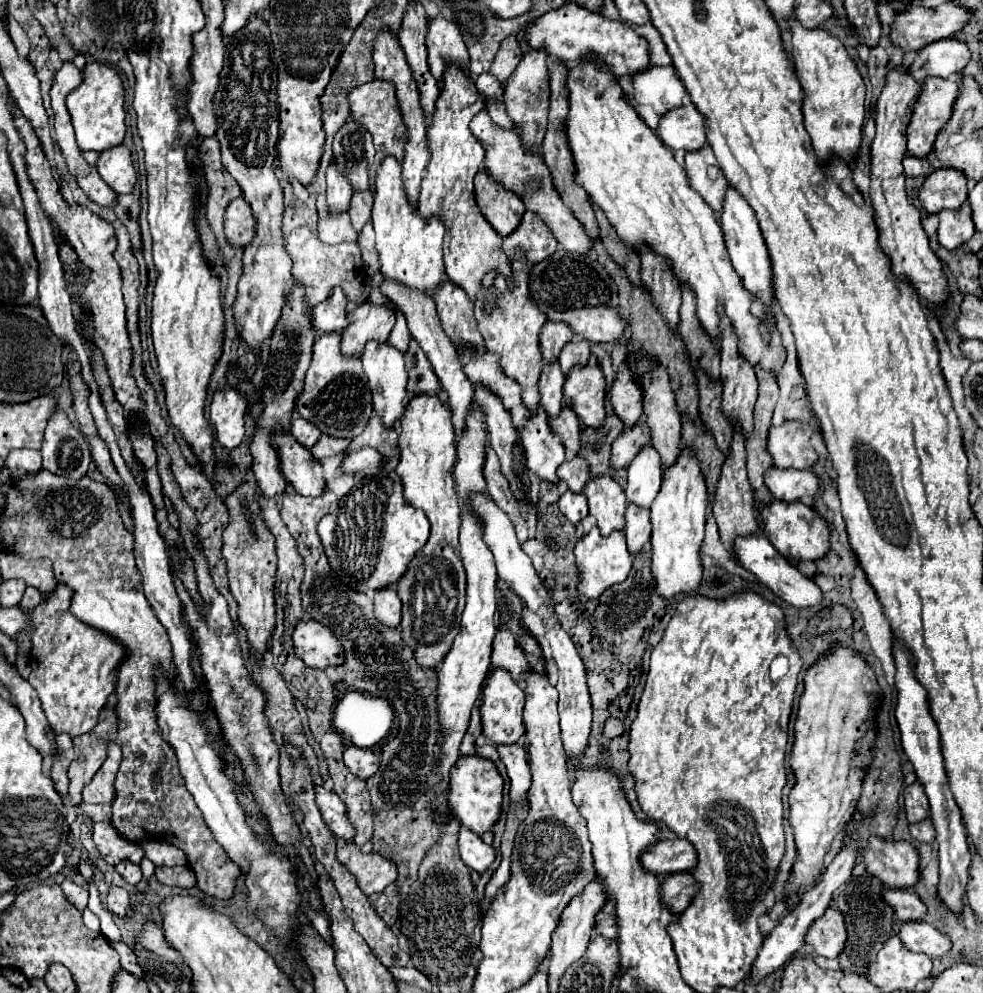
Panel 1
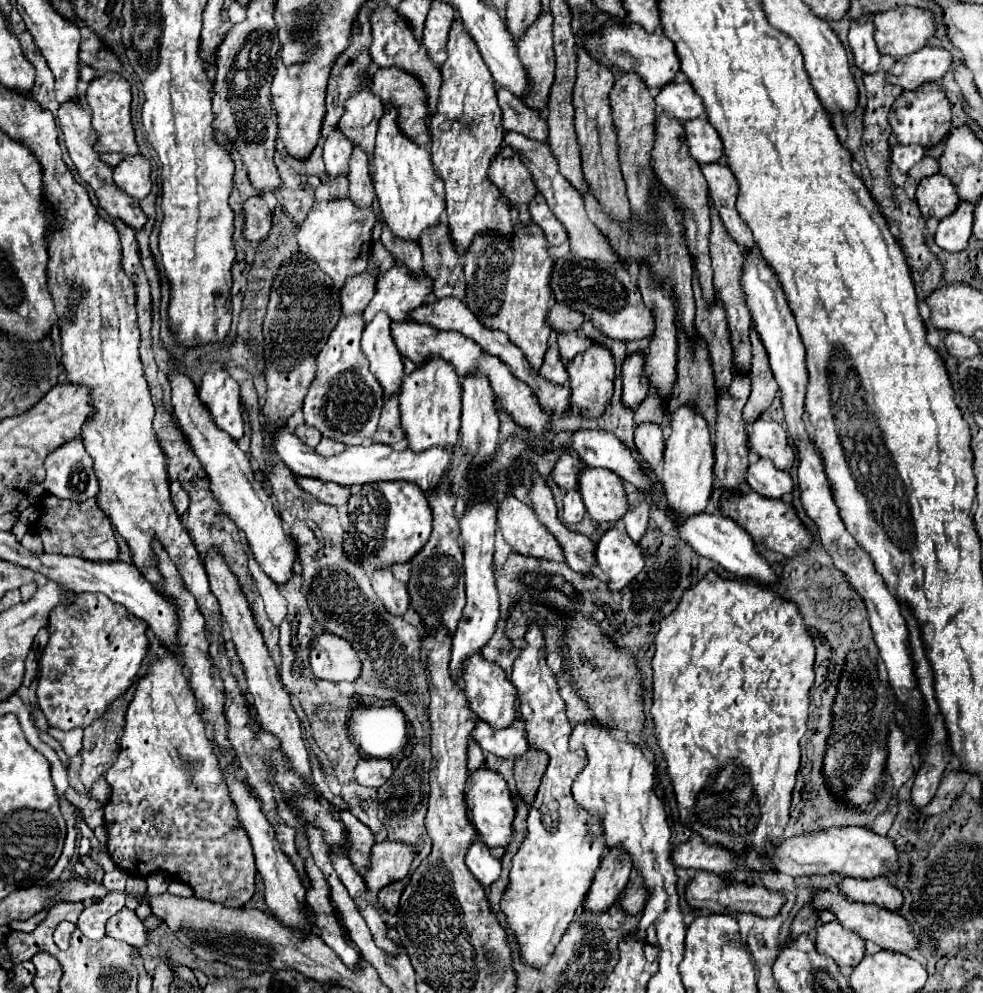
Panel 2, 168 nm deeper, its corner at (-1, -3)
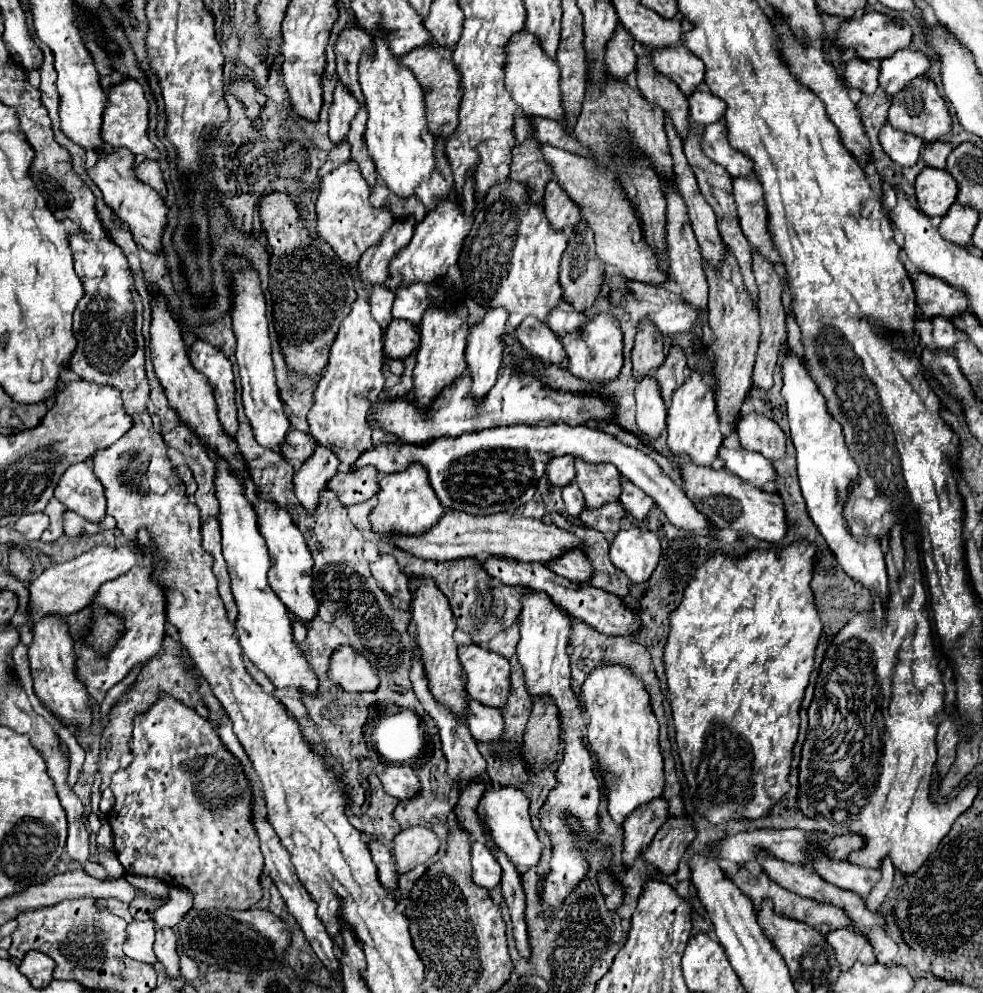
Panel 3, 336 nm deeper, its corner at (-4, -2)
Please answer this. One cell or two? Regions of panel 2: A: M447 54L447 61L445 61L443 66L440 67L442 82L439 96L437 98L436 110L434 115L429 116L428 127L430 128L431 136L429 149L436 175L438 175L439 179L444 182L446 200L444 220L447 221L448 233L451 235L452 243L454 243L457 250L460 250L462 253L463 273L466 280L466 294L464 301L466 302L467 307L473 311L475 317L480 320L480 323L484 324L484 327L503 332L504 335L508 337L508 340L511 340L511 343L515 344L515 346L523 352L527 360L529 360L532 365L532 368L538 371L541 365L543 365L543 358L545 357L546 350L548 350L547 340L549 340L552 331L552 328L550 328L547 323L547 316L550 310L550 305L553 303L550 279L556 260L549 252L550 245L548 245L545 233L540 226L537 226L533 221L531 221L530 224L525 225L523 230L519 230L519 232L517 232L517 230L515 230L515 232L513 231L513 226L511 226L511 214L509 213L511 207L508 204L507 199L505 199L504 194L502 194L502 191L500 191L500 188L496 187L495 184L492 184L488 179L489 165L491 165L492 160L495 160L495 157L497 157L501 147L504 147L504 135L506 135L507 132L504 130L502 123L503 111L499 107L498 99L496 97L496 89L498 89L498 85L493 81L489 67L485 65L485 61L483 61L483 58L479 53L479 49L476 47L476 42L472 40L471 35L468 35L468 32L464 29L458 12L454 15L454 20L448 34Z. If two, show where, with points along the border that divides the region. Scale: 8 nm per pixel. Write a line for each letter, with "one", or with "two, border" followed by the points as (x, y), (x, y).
A: two, border (512, 230), (509, 235), (496, 230), (486, 230), (477, 234), (462, 253)

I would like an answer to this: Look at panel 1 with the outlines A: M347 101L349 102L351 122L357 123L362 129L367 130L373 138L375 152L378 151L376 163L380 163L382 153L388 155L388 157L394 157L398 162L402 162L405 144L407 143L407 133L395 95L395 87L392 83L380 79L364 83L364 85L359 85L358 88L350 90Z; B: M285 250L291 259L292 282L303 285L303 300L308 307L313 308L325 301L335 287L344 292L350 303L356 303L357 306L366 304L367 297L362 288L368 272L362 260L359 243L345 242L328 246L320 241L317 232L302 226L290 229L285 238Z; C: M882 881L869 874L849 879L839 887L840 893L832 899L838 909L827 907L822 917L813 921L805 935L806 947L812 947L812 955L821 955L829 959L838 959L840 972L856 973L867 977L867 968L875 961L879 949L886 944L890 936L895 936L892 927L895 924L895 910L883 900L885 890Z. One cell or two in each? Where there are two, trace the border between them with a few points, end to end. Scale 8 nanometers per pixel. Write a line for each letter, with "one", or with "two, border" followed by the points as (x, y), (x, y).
A: one
B: one
C: two, border (838, 909), (843, 917), (846, 938), (837, 957)

